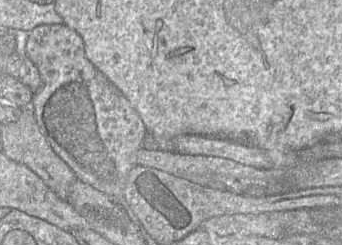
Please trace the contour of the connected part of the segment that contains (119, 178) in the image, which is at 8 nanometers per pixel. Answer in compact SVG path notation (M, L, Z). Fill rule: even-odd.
M64 23L43 24L35 27L26 37L24 53L34 63L42 79L40 89L34 93L32 98L31 109L42 134L45 136L53 151L69 166L69 168L76 175L77 179L103 193L124 198L124 189L128 174L137 164L137 152L140 148L142 148L142 143L146 135L146 127L138 112L132 107L120 90L87 59L82 37L75 30Z

